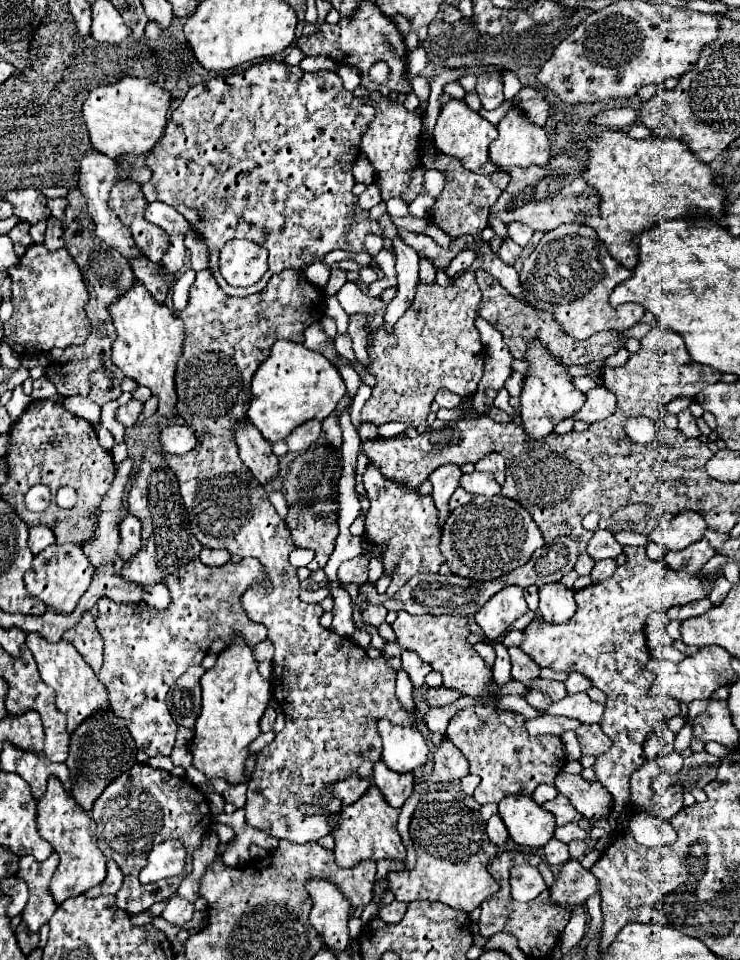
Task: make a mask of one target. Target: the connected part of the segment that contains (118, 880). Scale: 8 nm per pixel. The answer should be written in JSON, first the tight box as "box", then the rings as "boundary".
{"box":[84,859,122,897],"boundary":[[[110,859],[110,861],[108,861],[108,875],[106,875],[106,879],[104,879],[98,887],[86,891],[84,895],[86,895],[86,897],[114,895],[114,893],[120,889],[120,885],[122,885],[122,871],[120,871],[120,867]]]}

